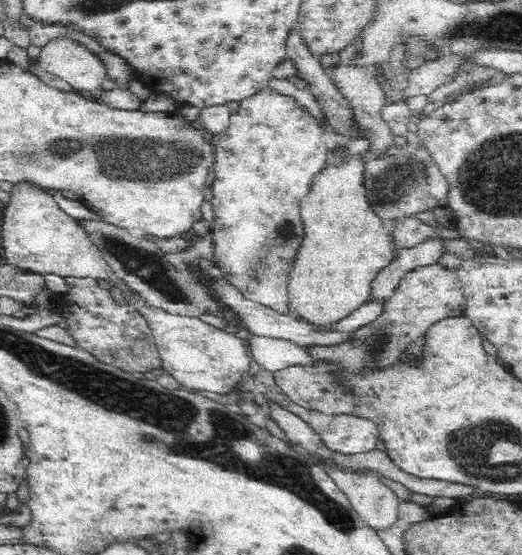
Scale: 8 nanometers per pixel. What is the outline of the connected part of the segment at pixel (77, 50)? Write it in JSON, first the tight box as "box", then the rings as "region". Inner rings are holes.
{"box":[37,34,107,94],"region":[[[64,34],[50,38],[42,45],[40,54],[37,57],[39,65],[44,71],[60,77],[64,83],[69,83],[76,92],[91,92],[97,94],[101,91],[101,83],[107,76],[106,64],[102,58],[96,56],[88,46]]]}

